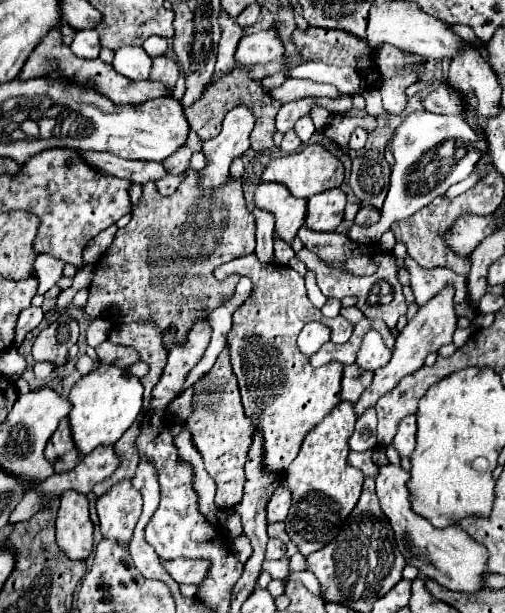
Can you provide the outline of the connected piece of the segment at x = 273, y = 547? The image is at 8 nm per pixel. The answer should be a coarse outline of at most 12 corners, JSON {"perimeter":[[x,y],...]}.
{"perimeter":[[269,539],[265,557],[281,559],[285,545],[279,539]]}

